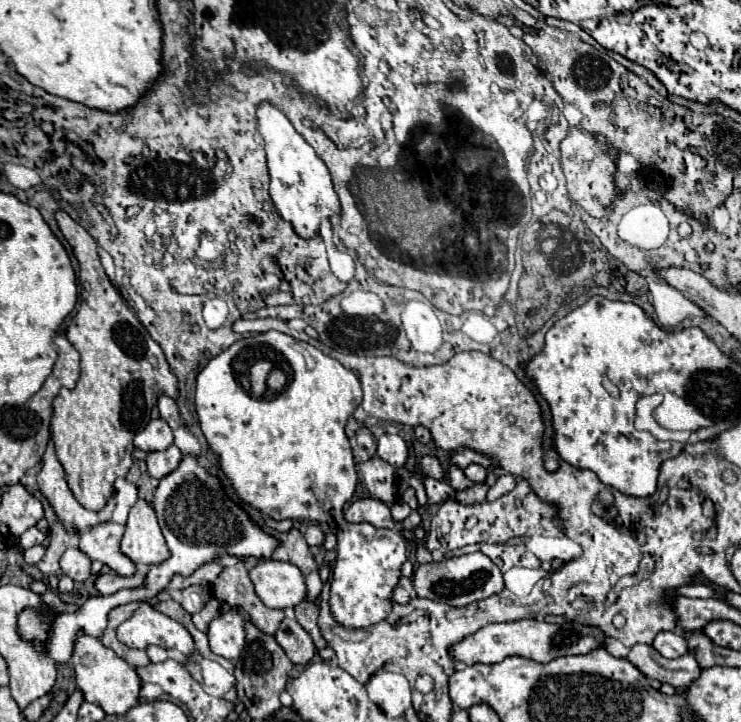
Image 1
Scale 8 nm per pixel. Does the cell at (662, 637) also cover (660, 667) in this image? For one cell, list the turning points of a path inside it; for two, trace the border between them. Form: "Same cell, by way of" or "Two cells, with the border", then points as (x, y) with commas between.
Two cells, with the border (652, 645), (665, 658), (678, 658), (688, 653)

